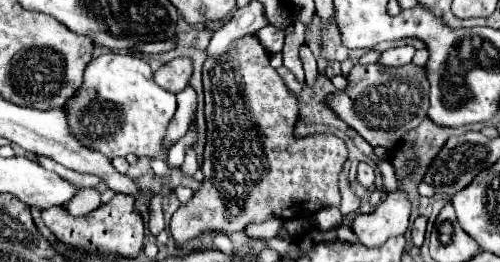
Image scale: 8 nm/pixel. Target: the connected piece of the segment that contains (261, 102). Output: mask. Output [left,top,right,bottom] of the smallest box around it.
[171,35,347,245]

